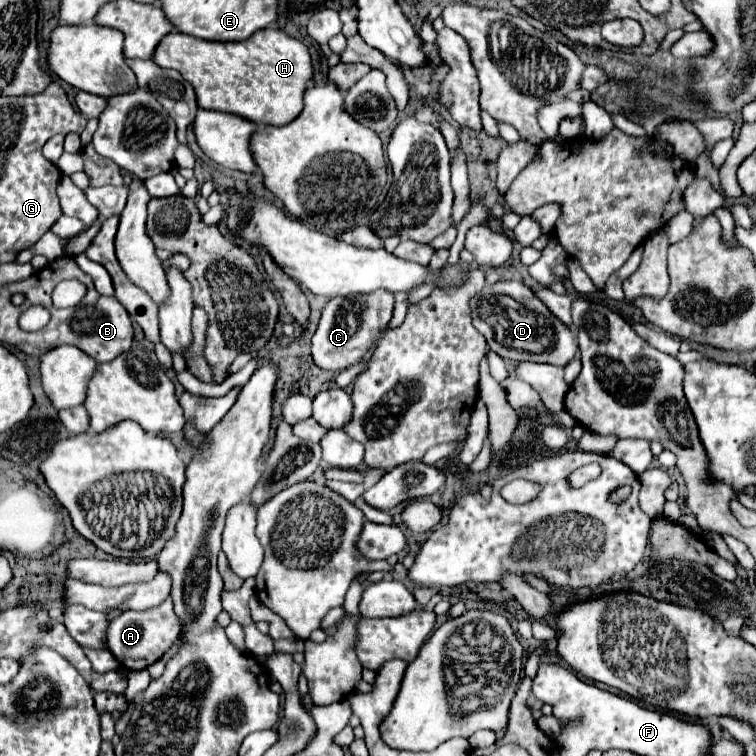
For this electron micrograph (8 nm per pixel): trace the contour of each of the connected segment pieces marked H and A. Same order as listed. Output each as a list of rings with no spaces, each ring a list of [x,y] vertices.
[[[265,28],[247,42],[207,42],[175,32],[159,44],[153,62],[181,72],[195,88],[199,108],[237,114],[269,126],[285,126],[301,114],[303,92],[313,78],[307,46],[277,28]]]
[[[167,598],[159,608],[147,610],[147,612],[123,612],[115,620],[111,620],[107,628],[109,638],[109,650],[113,656],[129,670],[145,670],[149,664],[159,660],[169,646],[175,644],[175,638],[179,636],[179,618],[173,612],[171,598]]]

